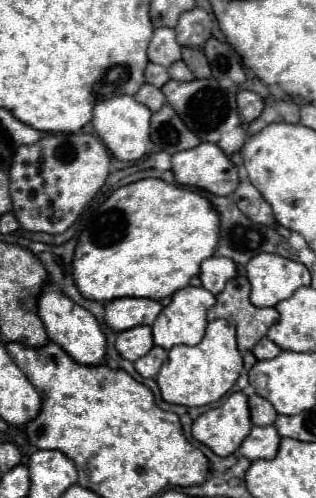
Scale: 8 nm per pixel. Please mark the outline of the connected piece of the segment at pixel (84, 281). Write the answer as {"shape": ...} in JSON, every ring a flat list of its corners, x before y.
{"shape":[[145,178,115,190,99,208,91,228,87,228,77,242,73,258,73,278,79,292,97,302,109,302,125,296,141,296,161,300,189,286,189,280,199,274,199,266,205,258,211,258,217,248,217,210,209,204,209,198,179,186,171,186,157,178]]}

